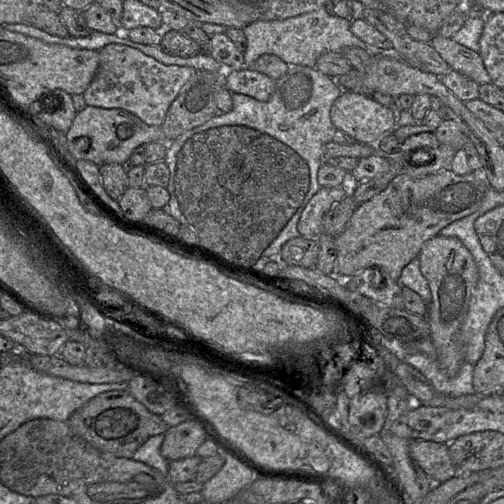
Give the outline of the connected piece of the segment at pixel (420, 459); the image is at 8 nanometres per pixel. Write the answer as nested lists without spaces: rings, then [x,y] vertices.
[[[409,440],[409,455],[434,483],[443,483],[457,475],[448,444]]]

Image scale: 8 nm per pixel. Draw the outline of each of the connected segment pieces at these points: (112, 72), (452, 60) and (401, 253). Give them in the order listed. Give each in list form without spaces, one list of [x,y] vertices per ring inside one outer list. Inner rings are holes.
[[[116,43],[100,49],[99,59],[96,75],[83,93],[86,105],[124,109],[149,126],[161,127],[170,105],[196,71],[190,66],[165,65],[138,49]]]
[[[439,34],[432,36],[430,45],[453,70],[479,85],[491,83],[491,78],[478,52],[455,42],[452,38],[445,38]]]
[[[441,170],[421,179],[396,176],[379,194],[357,206],[347,226],[335,237],[334,274],[354,276],[368,267],[379,267],[398,281],[402,269],[417,258],[423,244],[451,223],[479,209],[490,186],[481,173],[457,175]]]

